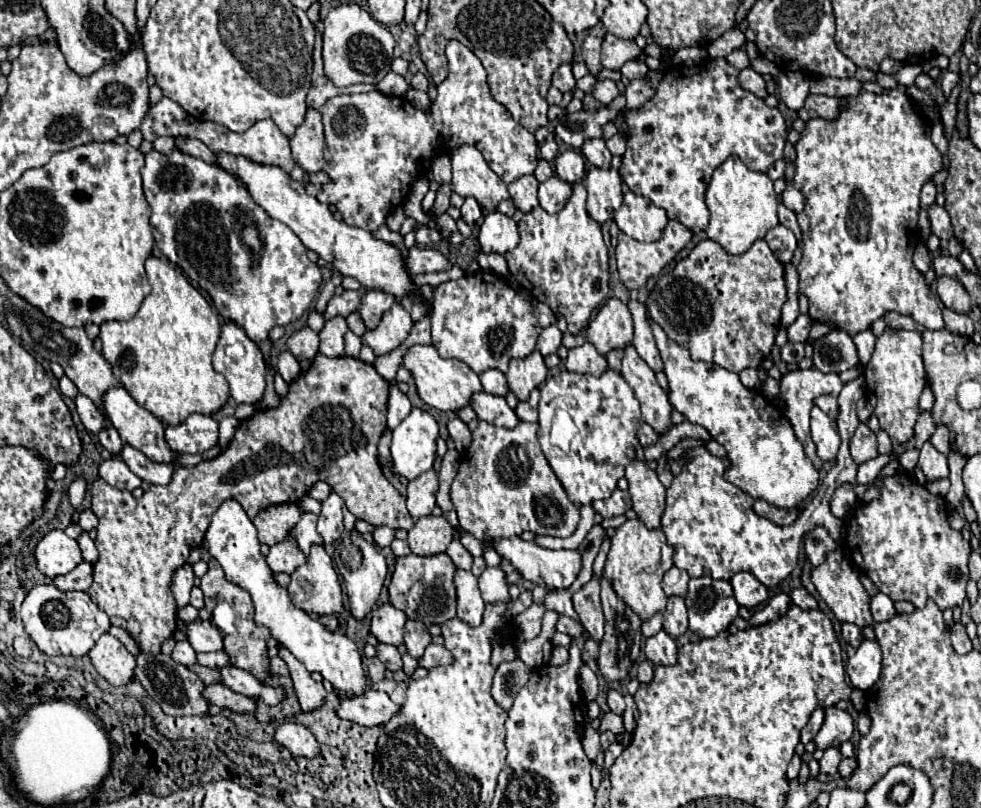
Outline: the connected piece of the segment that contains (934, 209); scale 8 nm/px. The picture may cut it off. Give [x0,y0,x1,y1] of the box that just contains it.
[929,205,953,239]

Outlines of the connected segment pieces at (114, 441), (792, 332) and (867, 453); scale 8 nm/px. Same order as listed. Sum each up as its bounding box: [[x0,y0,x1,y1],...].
[[97,417,123,455],[787,315,813,343],[851,423,877,463]]

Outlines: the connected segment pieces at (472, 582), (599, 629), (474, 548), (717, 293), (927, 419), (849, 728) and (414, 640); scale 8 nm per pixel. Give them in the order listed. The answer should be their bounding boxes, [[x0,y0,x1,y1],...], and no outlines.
[[453,569,485,625],[571,577,605,643],[461,533,483,557],[647,239,787,373],[915,413,935,449],[813,707,855,751],[405,619,431,659]]

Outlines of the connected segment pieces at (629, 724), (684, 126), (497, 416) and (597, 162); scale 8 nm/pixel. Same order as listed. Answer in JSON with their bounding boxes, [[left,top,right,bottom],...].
[[623,693,639,733],[621,57,787,233],[471,391,519,429],[581,139,613,169]]

